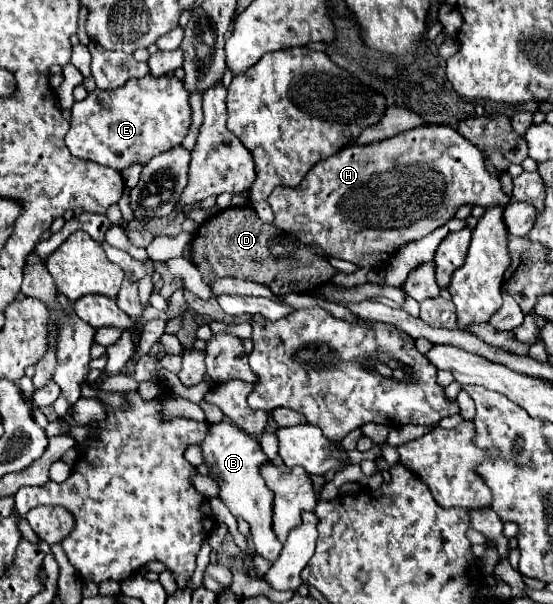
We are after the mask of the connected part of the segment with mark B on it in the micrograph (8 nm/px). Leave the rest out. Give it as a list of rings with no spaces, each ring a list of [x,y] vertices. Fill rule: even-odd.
[[[218,422],[208,426],[208,434],[200,444],[204,464],[210,468],[210,478],[214,478],[220,486],[218,498],[226,504],[226,508],[234,514],[234,518],[242,518],[252,528],[252,542],[256,546],[256,552],[262,554],[266,560],[274,562],[282,550],[280,540],[276,538],[272,530],[272,502],[274,492],[268,490],[260,476],[260,468],[270,462],[266,454],[262,452],[256,438],[242,432],[238,426],[230,422]]]

